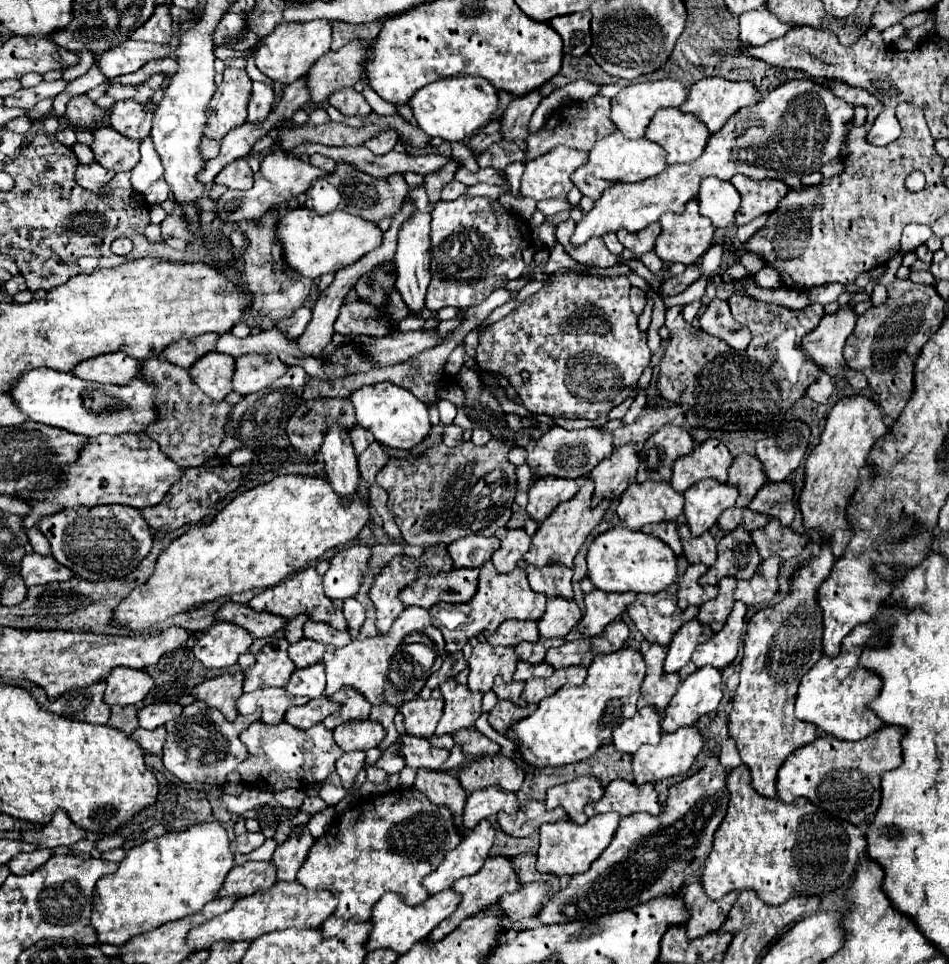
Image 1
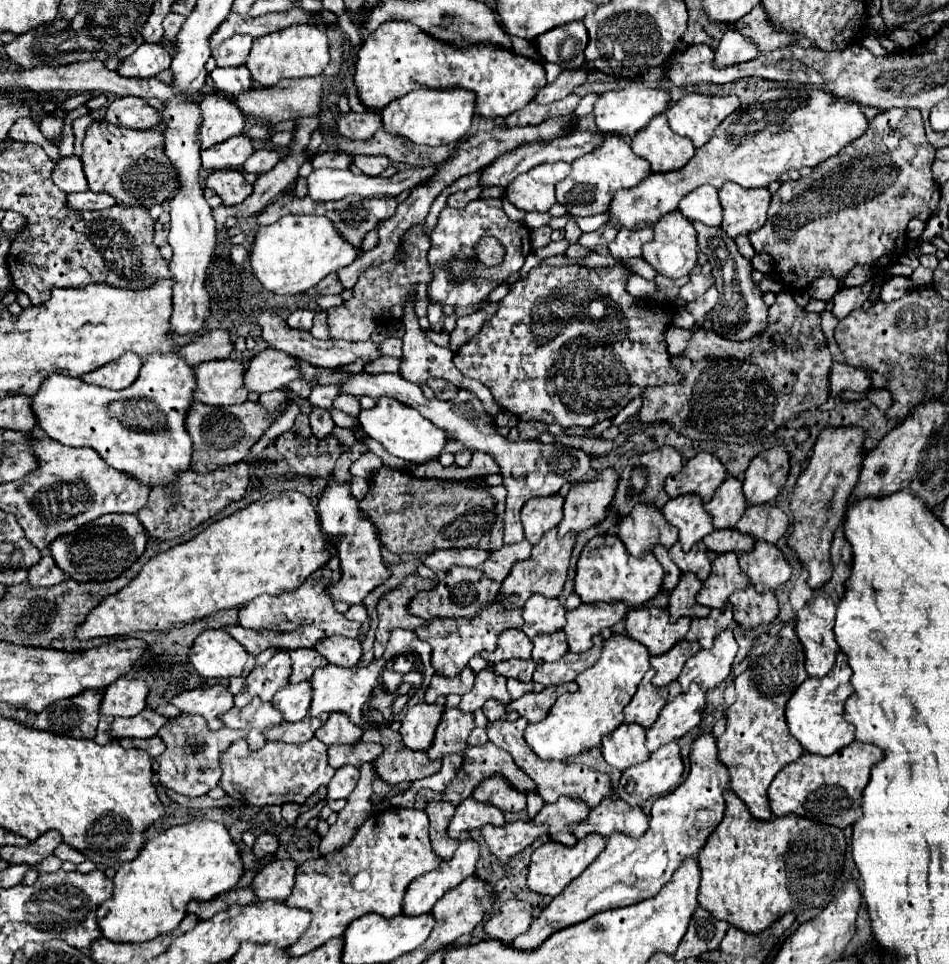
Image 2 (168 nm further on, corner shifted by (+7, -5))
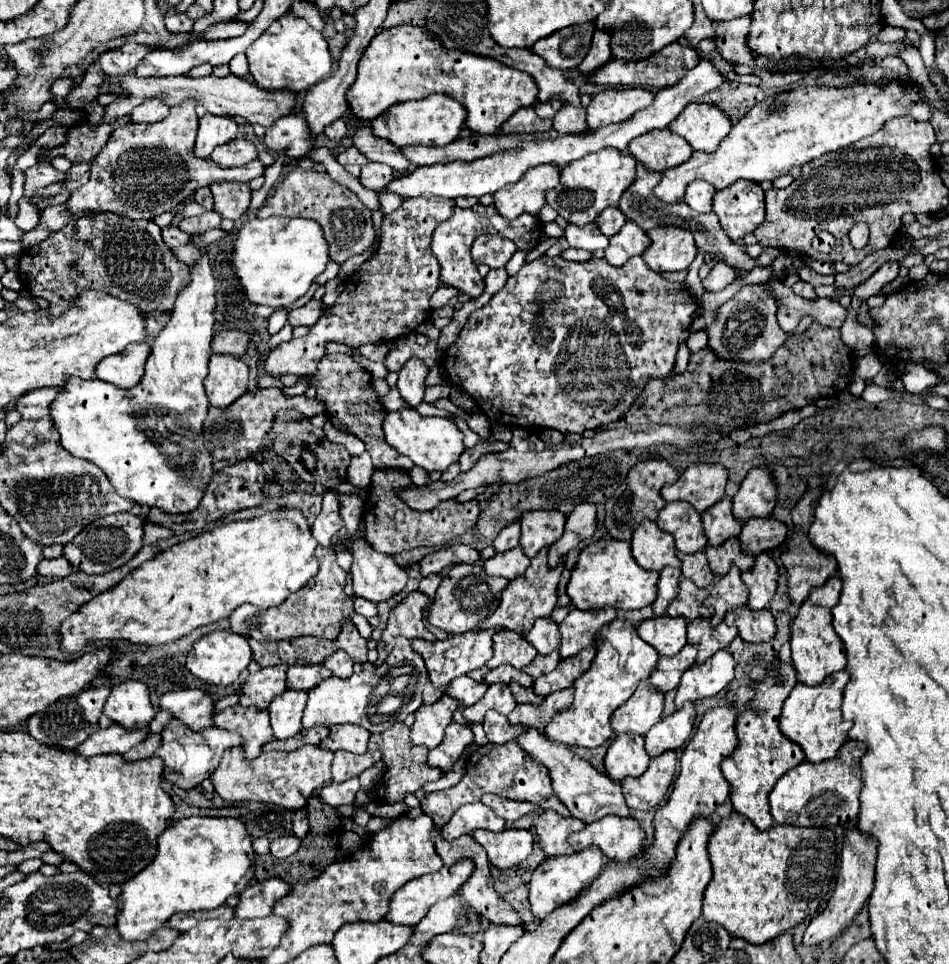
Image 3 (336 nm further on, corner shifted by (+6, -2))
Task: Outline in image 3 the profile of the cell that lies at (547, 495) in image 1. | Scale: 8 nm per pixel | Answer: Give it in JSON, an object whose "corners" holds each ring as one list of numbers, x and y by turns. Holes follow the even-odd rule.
{"corners":[[525,512,521,524,521,550,533,558,541,548,555,544,561,538,565,516,561,512]]}

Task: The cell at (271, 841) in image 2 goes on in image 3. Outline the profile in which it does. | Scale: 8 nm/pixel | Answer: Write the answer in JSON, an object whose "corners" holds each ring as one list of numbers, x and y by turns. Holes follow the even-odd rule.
{"corners":[[287,836,287,838,279,838,271,842,271,854,275,858,289,858,293,852,299,850,301,840,297,836]]}

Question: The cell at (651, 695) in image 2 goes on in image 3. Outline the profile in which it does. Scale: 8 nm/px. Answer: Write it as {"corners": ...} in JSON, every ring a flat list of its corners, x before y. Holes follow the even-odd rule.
{"corners":[[643,680,635,694,619,706,611,716,611,726,615,734,623,732,635,732,635,734,647,734,653,724,661,720,663,712,663,694,653,692,649,688,649,680]]}

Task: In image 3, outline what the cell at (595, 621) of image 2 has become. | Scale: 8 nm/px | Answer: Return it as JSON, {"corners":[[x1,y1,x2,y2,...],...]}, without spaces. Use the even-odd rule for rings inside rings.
{"corners":[[611,606,599,608,599,610,589,610,589,612,571,608,567,618,559,624,559,632,561,632,559,652,561,652,561,658,575,656,583,648,591,646,595,642,593,638,597,636,599,628,603,628,605,624,615,620,615,616,617,616,617,612]]}

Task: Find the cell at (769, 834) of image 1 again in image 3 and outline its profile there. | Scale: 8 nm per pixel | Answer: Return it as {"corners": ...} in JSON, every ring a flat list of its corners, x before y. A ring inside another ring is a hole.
{"corners":[[737,812,717,824,717,830,709,840,709,858,713,864,713,880,705,890,703,918,721,924,733,938,743,938,751,944,765,944,795,928,807,916,817,914,817,908,829,894,833,870,837,870,835,836,831,830,773,826,761,832,751,824,751,820]]}

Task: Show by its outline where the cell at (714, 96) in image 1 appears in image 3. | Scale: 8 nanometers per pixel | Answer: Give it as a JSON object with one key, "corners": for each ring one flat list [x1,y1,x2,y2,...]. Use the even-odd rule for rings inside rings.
{"corners":[[687,104,687,108,669,124,671,132,683,136,693,150,713,152,731,130,725,112,711,104]]}

